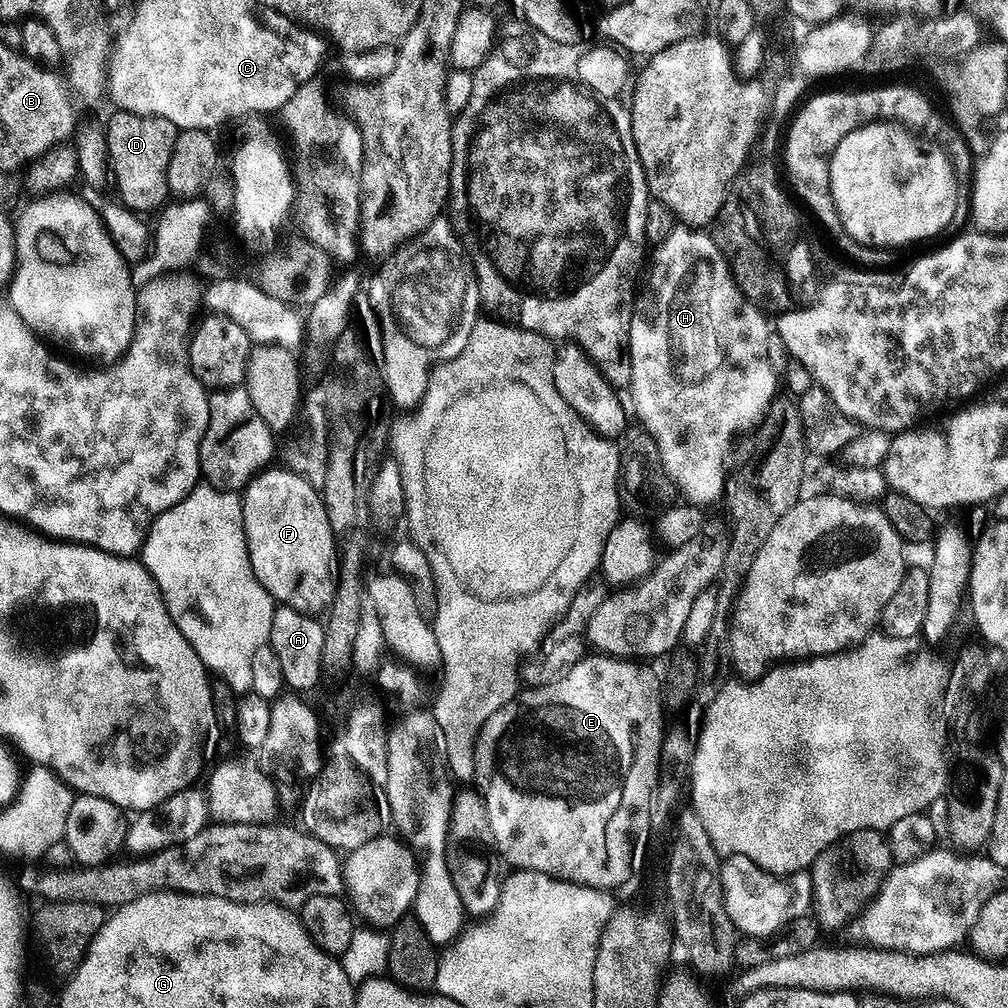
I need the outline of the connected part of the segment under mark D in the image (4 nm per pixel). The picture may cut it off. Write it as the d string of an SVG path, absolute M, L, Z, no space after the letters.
M119 110L113 113L106 127L108 167L111 179L116 179L116 188L120 191L119 203L137 214L155 213L170 196L166 170L170 166L178 129L174 122L166 122L166 118Z

